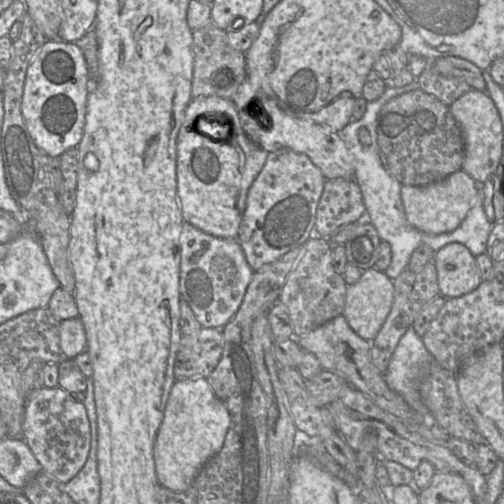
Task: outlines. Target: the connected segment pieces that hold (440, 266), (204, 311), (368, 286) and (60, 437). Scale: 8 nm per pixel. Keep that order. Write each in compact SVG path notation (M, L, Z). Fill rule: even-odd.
M450 243L434 253L440 294L455 298L468 294L482 279L475 257L462 244Z
M184 221L180 235L180 295L205 328L223 329L237 313L254 270L237 239L210 235Z
M370 268L362 272L360 279L349 285L346 291L343 316L350 328L362 339L373 341L383 326L392 307L394 298L393 280L383 271Z
M59 386L42 387L26 402L22 439L40 464L41 472L65 484L81 470L89 453L89 421L83 403L74 400Z

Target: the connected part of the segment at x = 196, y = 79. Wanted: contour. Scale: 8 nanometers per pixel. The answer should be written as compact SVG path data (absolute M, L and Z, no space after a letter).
M213 21L192 31L193 79L192 98L216 95L232 99L241 83L247 78L245 53L234 49L225 30Z

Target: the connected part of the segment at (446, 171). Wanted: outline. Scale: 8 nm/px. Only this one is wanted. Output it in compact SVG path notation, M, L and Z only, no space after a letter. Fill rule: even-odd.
M421 89L386 102L377 116L377 142L384 169L401 185L427 186L462 170L464 143L450 107Z

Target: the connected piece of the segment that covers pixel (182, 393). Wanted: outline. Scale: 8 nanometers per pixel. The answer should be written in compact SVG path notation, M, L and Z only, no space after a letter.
M199 376L176 380L154 442L153 455L159 484L175 492L187 490L199 471L222 449L229 426L229 411L212 390L207 378Z

